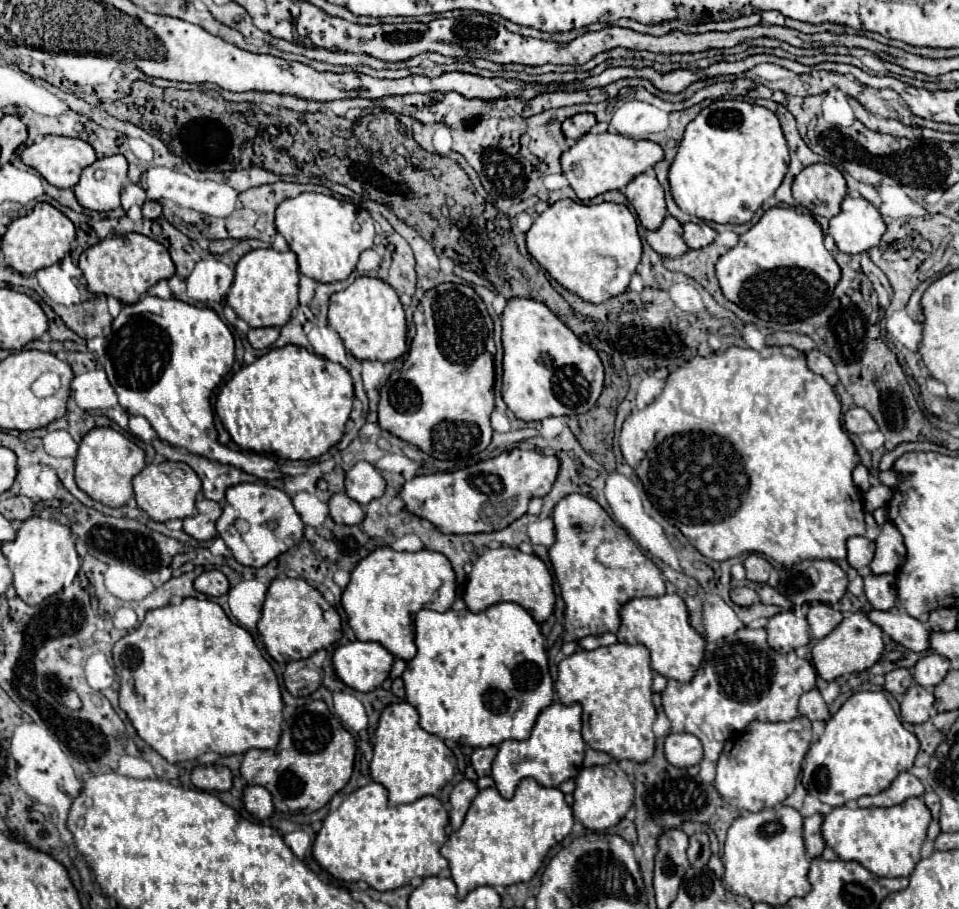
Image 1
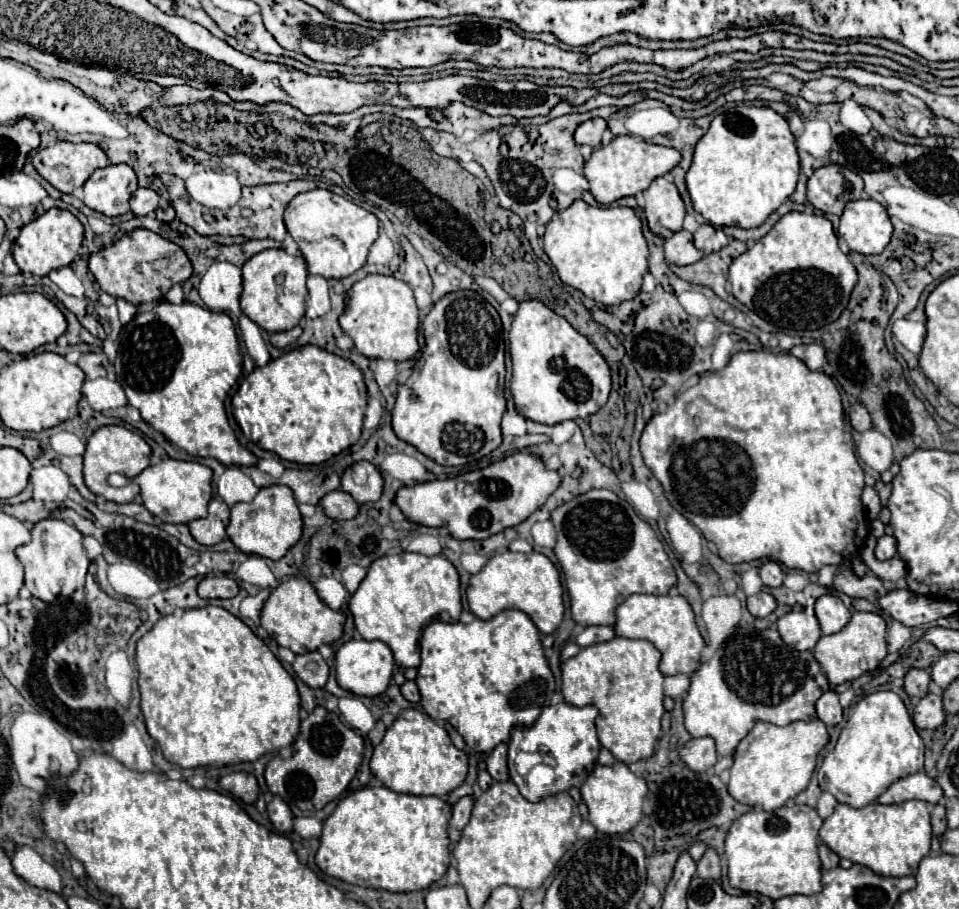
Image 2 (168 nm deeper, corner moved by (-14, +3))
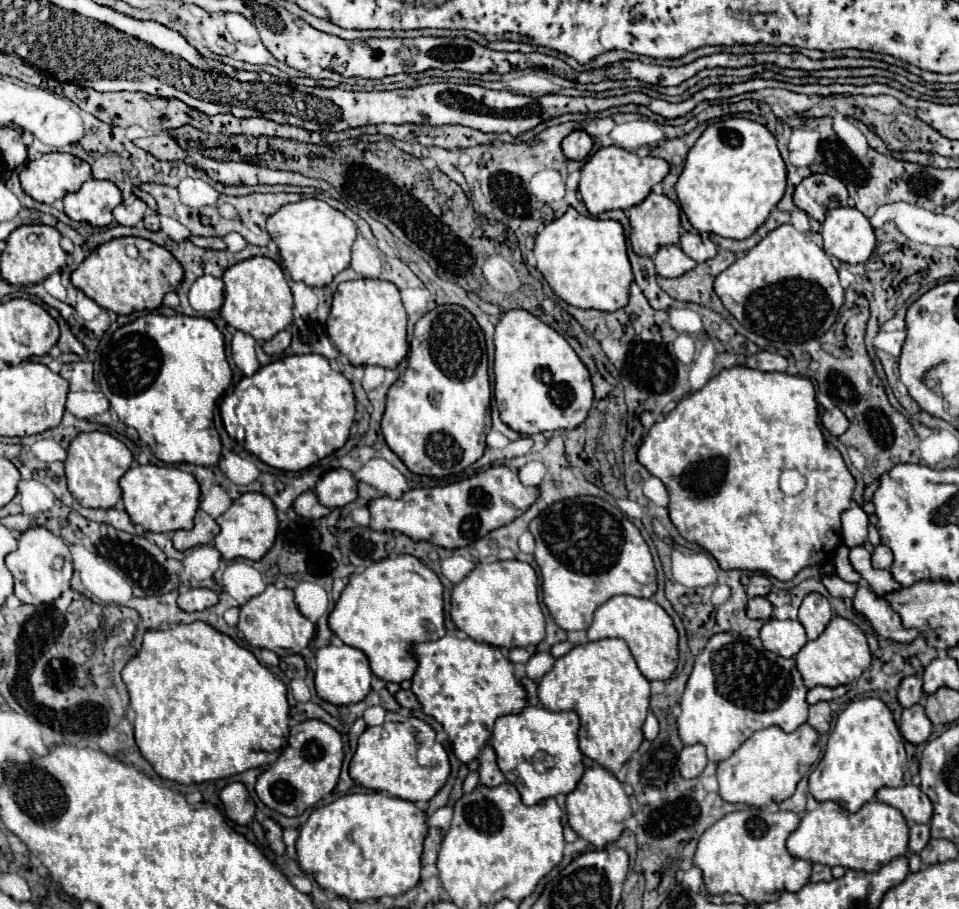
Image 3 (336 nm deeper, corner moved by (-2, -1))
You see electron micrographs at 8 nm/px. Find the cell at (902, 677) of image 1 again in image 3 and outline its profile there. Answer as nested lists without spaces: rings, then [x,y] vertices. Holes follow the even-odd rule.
[[[906,676],[898,686],[898,702],[904,708],[918,704],[922,698],[922,680],[918,676]]]

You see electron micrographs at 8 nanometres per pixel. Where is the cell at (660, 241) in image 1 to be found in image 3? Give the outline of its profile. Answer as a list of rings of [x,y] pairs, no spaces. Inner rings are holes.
[[[676,244],[660,248],[654,256],[654,264],[656,264],[656,272],[664,278],[682,276],[696,266],[696,262],[692,258],[684,256],[684,252],[680,252],[680,246],[676,246]]]

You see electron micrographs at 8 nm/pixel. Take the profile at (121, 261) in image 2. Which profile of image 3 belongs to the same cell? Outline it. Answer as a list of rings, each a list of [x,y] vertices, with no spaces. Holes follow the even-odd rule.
[[[126,236],[104,242],[92,250],[90,256],[86,256],[84,262],[72,272],[72,284],[94,302],[98,302],[104,310],[112,310],[116,314],[132,314],[142,310],[156,310],[162,304],[164,294],[176,290],[182,274],[184,272],[180,262],[166,248],[144,238]],[[128,244],[138,248],[138,258],[126,256],[124,250]]]

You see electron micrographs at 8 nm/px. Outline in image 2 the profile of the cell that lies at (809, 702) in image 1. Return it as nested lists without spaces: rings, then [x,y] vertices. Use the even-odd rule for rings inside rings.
[[[828,690],[820,696],[820,700],[816,702],[816,714],[828,728],[842,722],[842,706],[840,706],[838,694],[834,690]]]

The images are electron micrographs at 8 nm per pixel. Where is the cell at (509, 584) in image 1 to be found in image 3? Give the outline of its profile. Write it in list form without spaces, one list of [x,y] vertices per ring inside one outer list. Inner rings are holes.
[[[480,562],[452,590],[452,622],[472,640],[504,650],[538,644],[546,636],[544,614],[538,602],[538,576],[528,562]]]

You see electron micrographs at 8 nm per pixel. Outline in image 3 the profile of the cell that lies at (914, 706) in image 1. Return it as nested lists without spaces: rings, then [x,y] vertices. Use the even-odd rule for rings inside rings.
[[[914,704],[912,708],[904,708],[902,720],[900,720],[900,732],[912,744],[922,744],[924,740],[928,740],[928,736],[932,732],[932,722],[924,714],[922,704]]]

